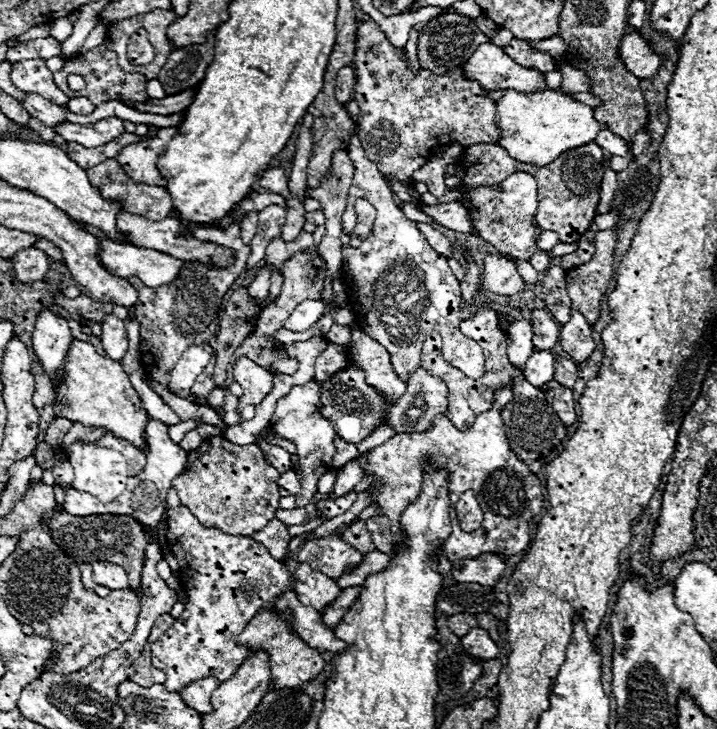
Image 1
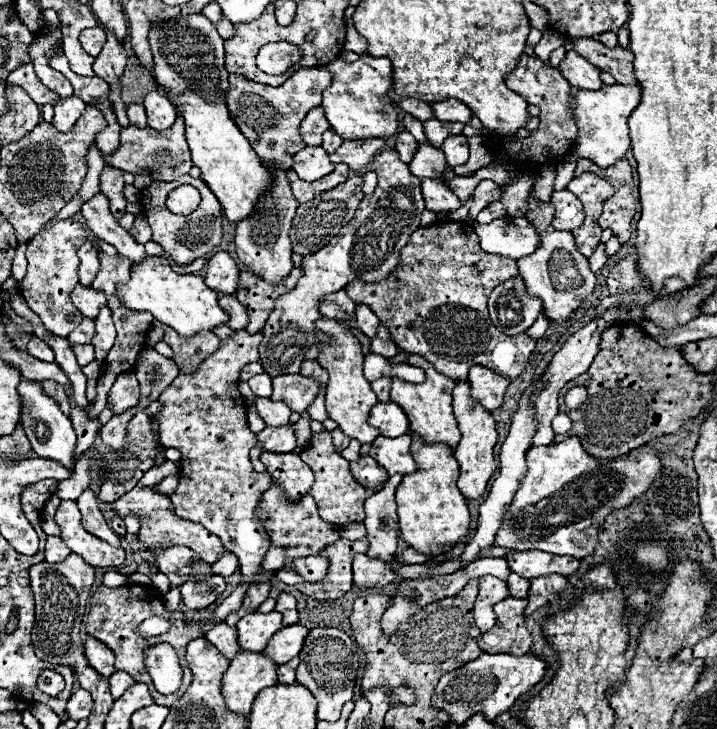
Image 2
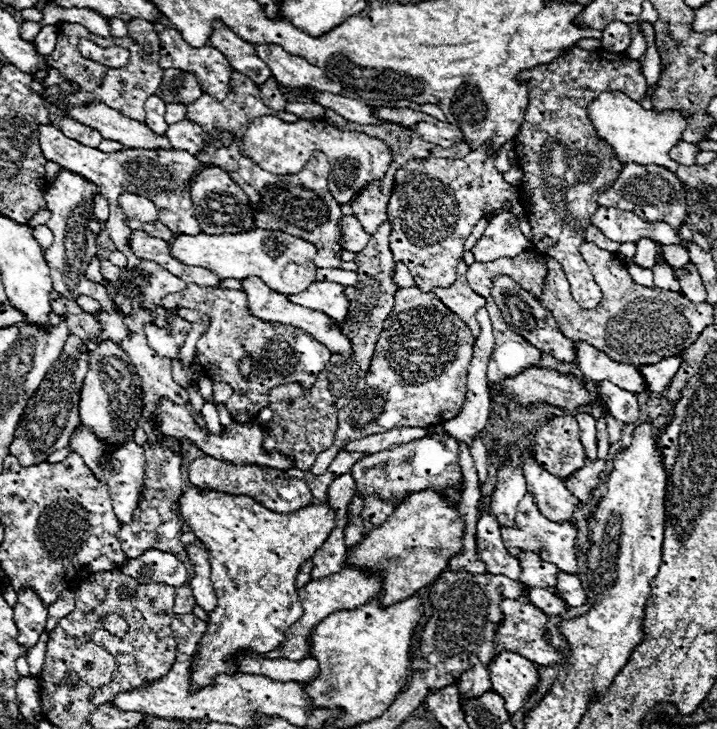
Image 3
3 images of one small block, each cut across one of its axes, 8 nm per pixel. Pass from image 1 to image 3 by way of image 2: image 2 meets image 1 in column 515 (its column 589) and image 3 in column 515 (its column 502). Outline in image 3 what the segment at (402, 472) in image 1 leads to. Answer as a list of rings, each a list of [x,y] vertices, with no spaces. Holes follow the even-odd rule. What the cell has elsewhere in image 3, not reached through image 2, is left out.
[[[526,492],[524,500],[518,504],[516,508],[516,524],[510,526],[500,526],[502,532],[502,540],[506,548],[520,548],[520,550],[532,550],[536,552],[542,560],[548,560],[552,564],[556,564],[562,572],[574,574],[578,570],[578,562],[576,562],[576,548],[574,548],[574,538],[576,538],[576,528],[568,522],[556,524],[548,518],[544,518],[540,514],[540,510],[536,508],[536,500],[530,492]]]

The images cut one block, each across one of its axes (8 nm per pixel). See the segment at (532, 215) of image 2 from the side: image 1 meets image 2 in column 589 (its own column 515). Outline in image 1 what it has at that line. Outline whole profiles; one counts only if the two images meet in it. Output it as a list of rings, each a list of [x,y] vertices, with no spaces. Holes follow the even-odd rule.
[[[488,254],[484,258],[482,288],[500,296],[514,296],[524,290],[524,280],[512,260],[500,254]]]

